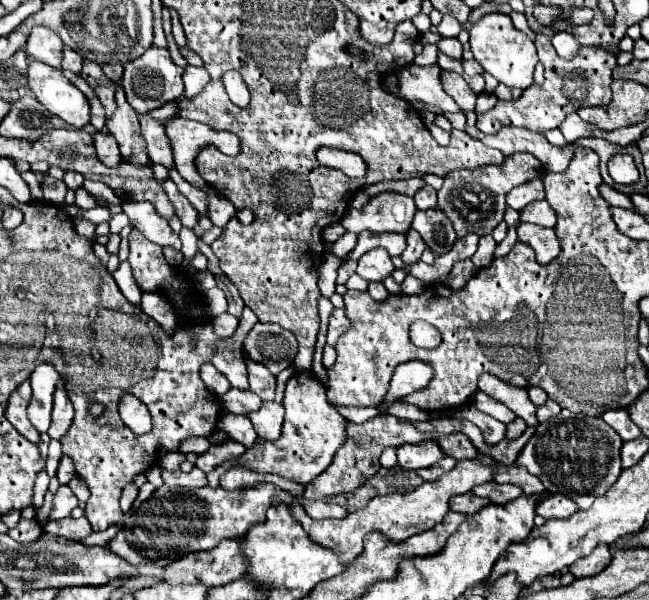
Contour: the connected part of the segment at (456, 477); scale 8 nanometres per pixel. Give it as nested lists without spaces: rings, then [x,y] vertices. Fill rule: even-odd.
[[[478,458],[476,460],[462,460],[462,462],[456,464],[454,470],[442,474],[438,480],[424,482],[422,486],[418,486],[416,490],[406,492],[406,494],[394,492],[394,494],[388,494],[388,496],[372,498],[366,508],[362,508],[358,512],[352,512],[342,520],[312,520],[312,518],[308,518],[308,514],[304,514],[304,508],[298,504],[296,498],[288,504],[288,508],[292,508],[292,516],[296,520],[300,520],[300,526],[304,526],[306,534],[310,534],[310,538],[316,544],[320,544],[324,548],[330,548],[330,550],[336,550],[340,554],[340,562],[348,564],[348,562],[354,560],[354,556],[360,554],[362,538],[368,532],[384,534],[384,538],[388,538],[390,542],[404,542],[406,538],[414,536],[414,534],[420,534],[422,530],[434,528],[446,516],[446,512],[450,510],[448,500],[452,496],[466,494],[474,486],[478,486],[482,482],[488,482],[492,478],[494,478],[494,470],[484,466]]]

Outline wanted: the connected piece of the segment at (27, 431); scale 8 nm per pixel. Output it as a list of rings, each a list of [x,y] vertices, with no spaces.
[[[26,380],[12,392],[8,400],[8,408],[6,408],[6,418],[26,440],[38,444],[40,434],[34,430],[34,426],[28,422],[28,416],[26,416],[26,406],[30,398],[32,398],[32,390],[30,390],[30,382]]]

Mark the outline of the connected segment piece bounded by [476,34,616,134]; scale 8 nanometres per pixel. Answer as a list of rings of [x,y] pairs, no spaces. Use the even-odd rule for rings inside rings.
[[[538,34],[536,48],[538,48],[540,62],[546,66],[546,82],[542,86],[532,84],[528,90],[524,90],[524,94],[518,100],[498,102],[486,114],[478,114],[476,128],[480,132],[496,134],[504,126],[518,126],[518,128],[526,128],[526,130],[544,134],[546,130],[558,128],[560,122],[568,114],[578,112],[580,108],[608,106],[608,102],[612,98],[612,90],[610,90],[612,70],[616,68],[616,56],[614,54],[588,46],[588,48],[580,48],[578,56],[574,56],[572,60],[564,60],[556,54],[554,46],[550,44],[550,38],[544,36],[544,34]],[[538,98],[540,98],[540,104],[538,104]]]

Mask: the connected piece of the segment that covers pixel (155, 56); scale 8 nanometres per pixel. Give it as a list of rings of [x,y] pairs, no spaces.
[[[150,46],[140,58],[136,58],[134,62],[124,64],[124,74],[122,74],[122,86],[126,92],[126,100],[128,104],[138,112],[152,112],[160,106],[164,106],[166,102],[174,102],[182,96],[184,92],[184,84],[182,84],[182,74],[184,68],[176,66],[168,54],[166,48],[158,48],[158,46]]]

